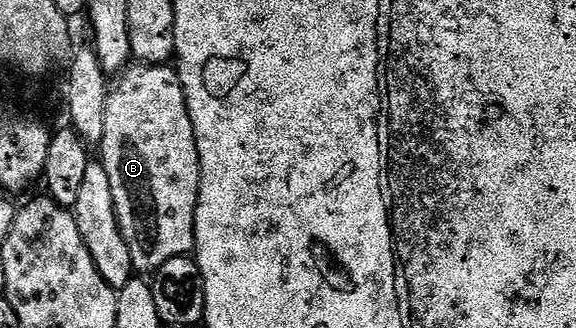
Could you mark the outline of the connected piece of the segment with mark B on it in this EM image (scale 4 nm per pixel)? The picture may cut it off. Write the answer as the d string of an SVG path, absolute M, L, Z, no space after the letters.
M136 63L131 66L119 78L120 81L111 86L106 99L106 131L102 135L102 143L98 146L98 153L101 153L102 163L106 167L106 175L110 175L110 189L114 191L114 201L118 223L122 235L126 239L126 247L130 247L130 259L133 270L140 275L155 274L164 263L175 257L187 257L196 248L196 236L194 235L194 219L196 218L196 204L200 194L200 156L196 146L196 136L194 135L194 123L188 114L186 107L186 95L184 94L184 84L180 82L180 74L175 68L168 65L145 65Z

